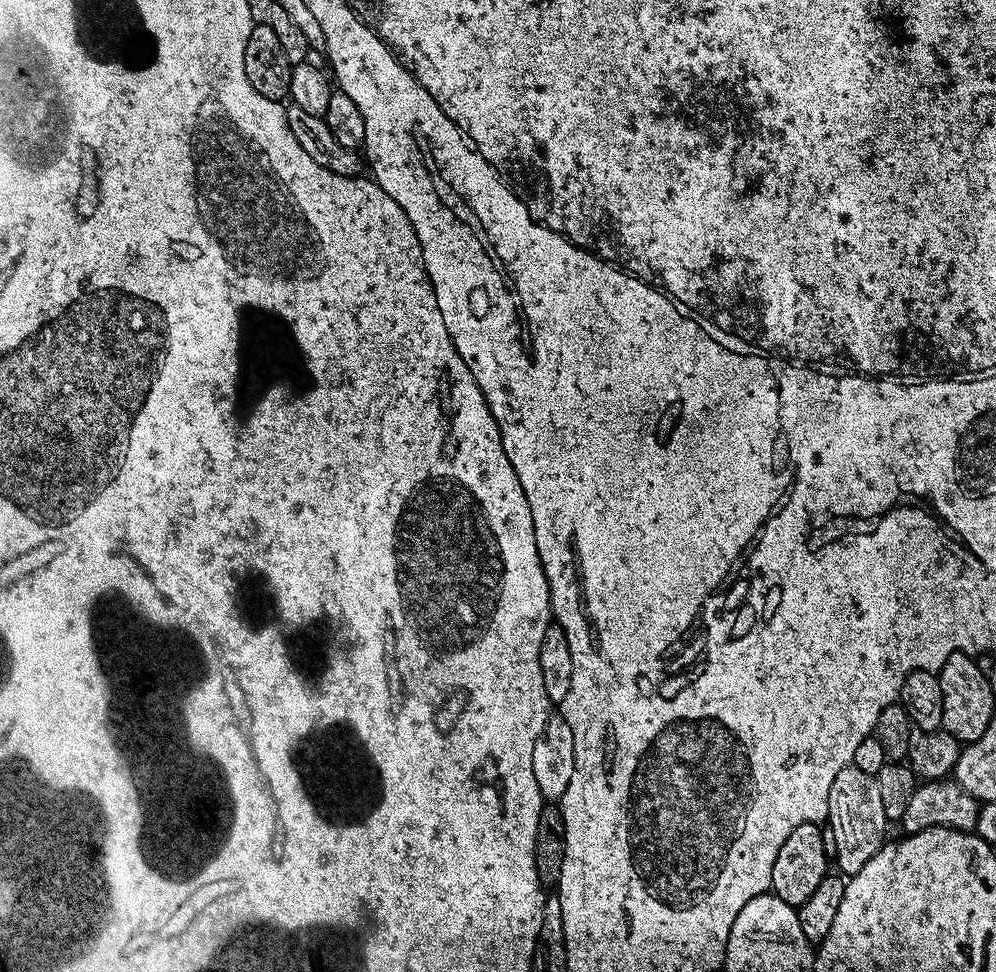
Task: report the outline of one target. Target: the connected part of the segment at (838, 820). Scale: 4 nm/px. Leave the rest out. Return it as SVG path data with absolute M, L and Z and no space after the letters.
M851 766L838 770L834 774L834 783L830 785L828 799L828 819L826 821L834 830L834 864L845 877L851 878L878 854L878 850L886 843L884 831L890 828L886 818L886 810L882 810L882 797L878 791L875 776L862 774L862 770Z

